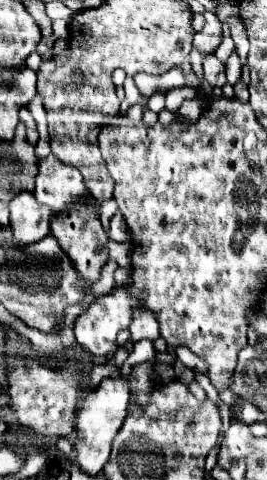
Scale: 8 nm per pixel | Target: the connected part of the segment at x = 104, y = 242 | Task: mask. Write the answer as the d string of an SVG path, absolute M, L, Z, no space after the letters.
M94 199L82 201L82 205L76 205L68 215L54 219L52 223L52 235L56 237L56 241L60 243L62 251L70 257L72 265L76 267L76 271L82 275L84 281L94 283L100 277L100 269L106 265L108 261L108 235L102 229L100 221L98 221L98 213L94 209Z

